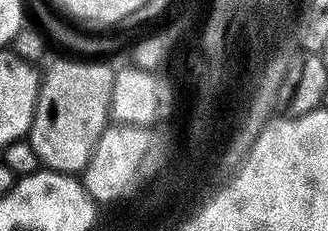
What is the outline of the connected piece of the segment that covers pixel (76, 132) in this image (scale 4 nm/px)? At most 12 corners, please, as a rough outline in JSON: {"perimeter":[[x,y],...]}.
{"perimeter":[[54,61],[28,140],[39,166],[81,174],[111,124],[115,70]]}

